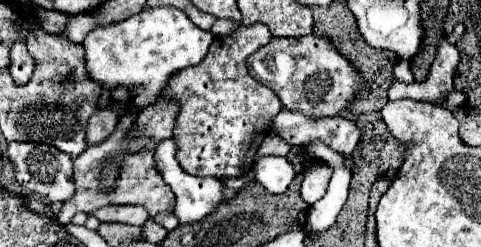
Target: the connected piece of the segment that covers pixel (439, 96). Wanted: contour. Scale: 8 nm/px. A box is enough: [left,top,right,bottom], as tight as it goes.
[388,39,460,105]

